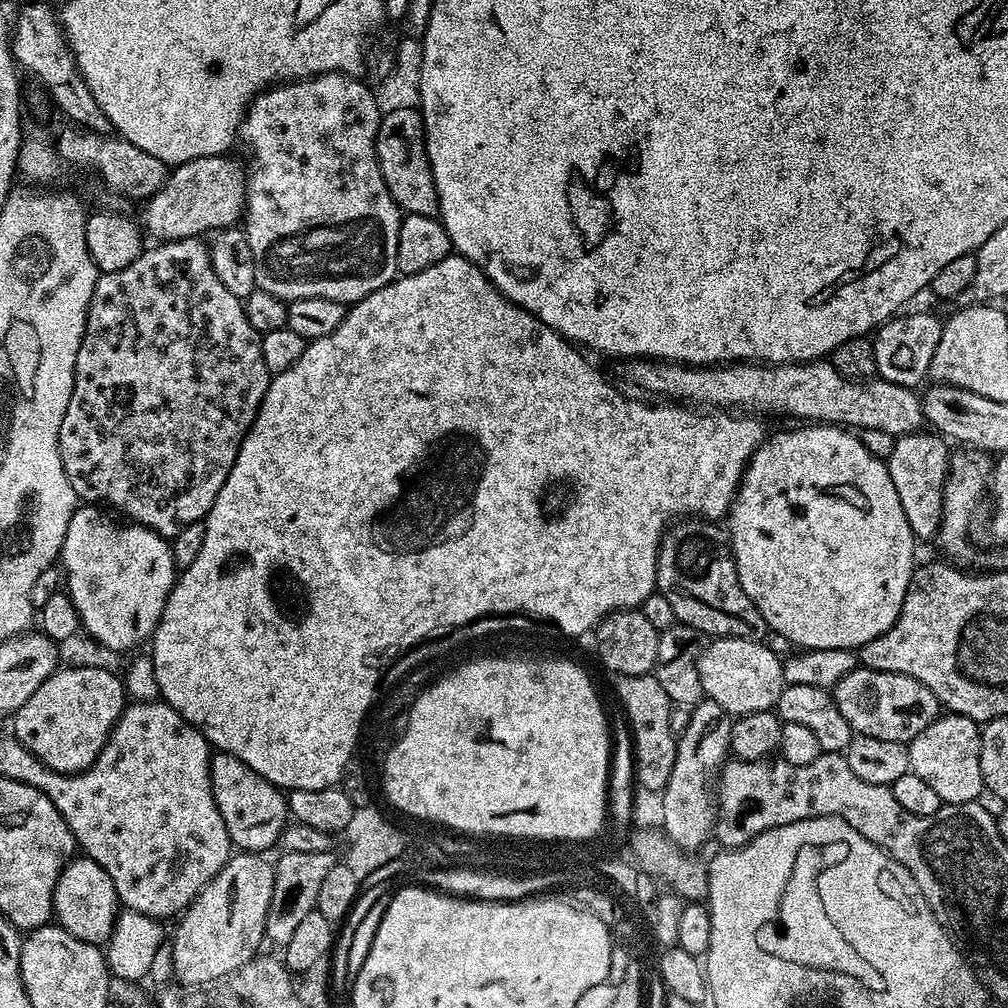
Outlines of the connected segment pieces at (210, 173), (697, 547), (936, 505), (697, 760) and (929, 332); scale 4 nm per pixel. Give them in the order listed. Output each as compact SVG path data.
M231 155L211 156L198 158L185 164L177 164L168 173L168 181L148 199L143 205L144 220L142 228L153 241L167 242L170 240L185 240L191 236L200 238L209 232L231 228L241 223L244 214L244 198L246 195L246 172L240 169L236 160L231 160Z
M676 522L665 531L656 567L659 595L664 596L666 602L670 602L677 621L683 627L698 630L705 638L729 636L763 641L770 632L768 623L762 618L762 614L758 614L754 602L750 602L750 598L742 590L729 541L722 535L721 529L719 532L716 528L719 527L712 522Z
M919 431L912 432L909 436L896 437L894 450L886 461L890 482L894 482L894 490L898 490L898 499L902 502L906 522L910 522L910 530L920 542L930 539L931 536L933 539L940 531L944 514L944 487L950 467L949 445L939 435L925 434Z
M707 698L700 701L691 709L688 716L688 725L684 733L679 733L676 742L676 757L674 758L674 770L670 770L670 782L666 782L663 790L663 817L665 822L662 831L674 846L682 852L691 854L699 853L698 850L709 839L713 839L716 830L716 818L718 815L718 773L724 767L730 756L730 734L732 733L733 717L728 715L718 702Z
M912 312L909 316L897 315L886 324L881 324L872 340L879 379L889 380L910 389L926 380L934 350L942 338L944 325L941 317L931 316L928 312Z

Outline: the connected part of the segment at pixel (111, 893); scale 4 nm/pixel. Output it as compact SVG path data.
M81 855L69 860L56 883L52 911L55 923L74 934L74 938L87 944L107 945L118 915L118 901L110 874L106 874L106 870L102 870L102 866L98 866L98 862L89 856Z

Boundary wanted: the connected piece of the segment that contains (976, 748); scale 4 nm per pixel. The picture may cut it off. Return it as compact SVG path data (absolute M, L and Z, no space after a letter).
M941 714L908 744L910 771L923 778L944 804L971 804L981 799L980 792L985 791L980 765L981 731L981 725L970 718Z

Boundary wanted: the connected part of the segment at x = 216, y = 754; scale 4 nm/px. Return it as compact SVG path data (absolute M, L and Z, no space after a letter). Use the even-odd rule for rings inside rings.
M213 751L208 762L208 773L216 809L218 814L222 814L222 822L226 822L233 845L248 854L264 854L267 848L275 844L277 847L290 820L285 793L229 752Z

